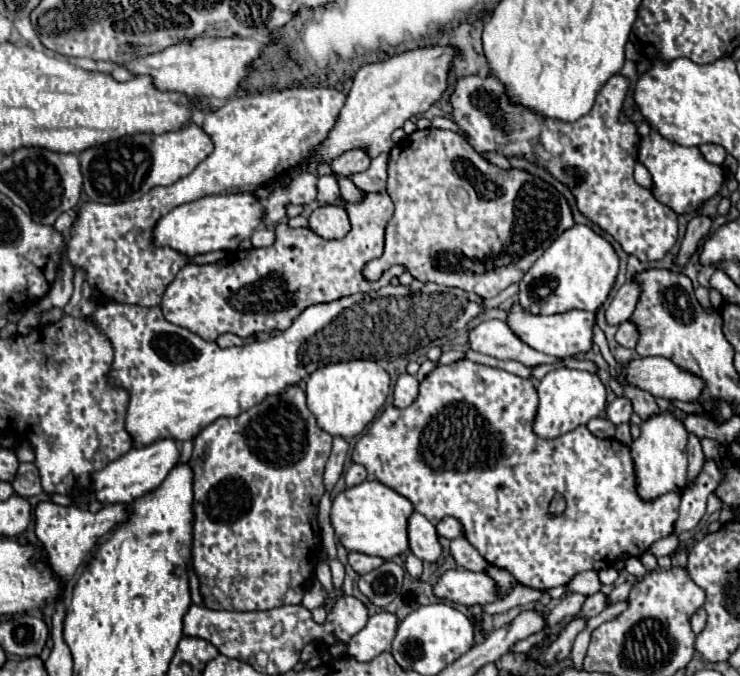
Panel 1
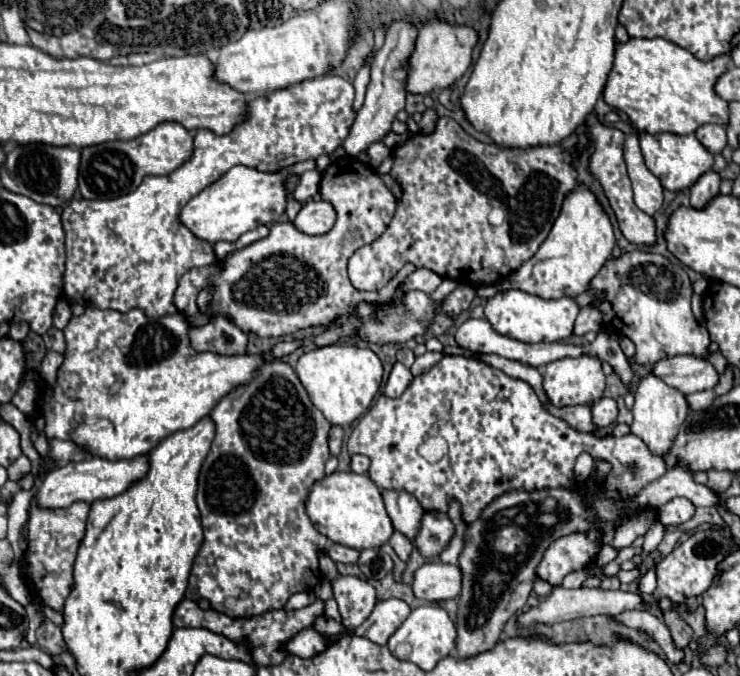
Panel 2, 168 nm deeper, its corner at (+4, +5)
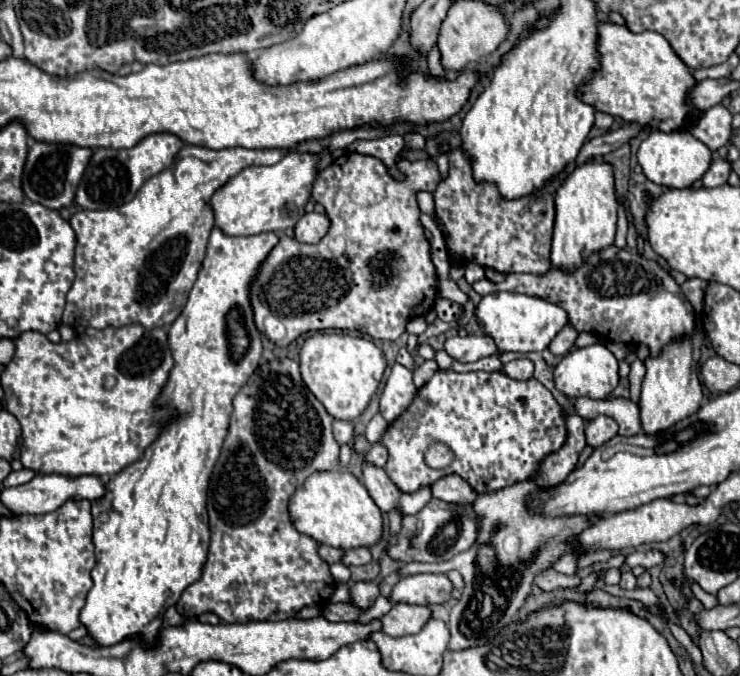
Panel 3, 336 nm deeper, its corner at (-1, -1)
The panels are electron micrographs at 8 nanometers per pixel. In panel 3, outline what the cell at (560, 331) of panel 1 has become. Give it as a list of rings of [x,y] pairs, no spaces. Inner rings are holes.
[[[501,291],[485,295],[481,299],[481,303],[477,305],[477,321],[481,329],[495,339],[501,353],[505,351],[527,353],[527,351],[545,351],[545,347],[549,347],[555,335],[569,323],[569,315],[563,307],[543,301],[539,297]]]

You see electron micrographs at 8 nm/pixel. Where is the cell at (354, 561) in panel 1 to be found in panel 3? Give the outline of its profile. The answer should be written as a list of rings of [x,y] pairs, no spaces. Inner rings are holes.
[[[321,545],[319,547],[319,555],[327,561],[327,563],[341,563],[343,559],[343,551],[337,547],[329,547],[329,545]]]

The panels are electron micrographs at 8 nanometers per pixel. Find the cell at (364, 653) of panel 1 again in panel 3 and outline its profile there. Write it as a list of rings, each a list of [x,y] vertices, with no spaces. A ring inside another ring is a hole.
[[[395,603],[387,615],[383,615],[381,625],[383,633],[389,637],[405,637],[415,635],[431,617],[431,611],[423,605]]]

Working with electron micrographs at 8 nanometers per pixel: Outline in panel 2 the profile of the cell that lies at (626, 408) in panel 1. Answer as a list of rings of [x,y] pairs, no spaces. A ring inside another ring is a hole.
[[[602,397],[592,405],[592,423],[596,427],[608,427],[610,423],[616,421],[616,415],[618,415],[618,407],[616,401],[610,397]]]

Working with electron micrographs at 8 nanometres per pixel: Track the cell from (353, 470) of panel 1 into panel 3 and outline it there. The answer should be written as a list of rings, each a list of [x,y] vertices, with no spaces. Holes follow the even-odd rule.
[[[375,443],[371,447],[371,451],[365,453],[363,461],[369,463],[369,465],[375,465],[375,467],[385,467],[385,463],[387,463],[387,451],[385,451],[385,447],[381,447],[379,443]]]

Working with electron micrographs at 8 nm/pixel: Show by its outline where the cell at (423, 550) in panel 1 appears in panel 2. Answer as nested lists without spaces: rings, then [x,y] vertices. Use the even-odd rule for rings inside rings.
[[[382,489],[382,497],[392,527],[404,533],[408,539],[412,539],[418,533],[420,517],[424,515],[424,509],[418,503],[418,499],[406,491],[394,491],[394,489]]]

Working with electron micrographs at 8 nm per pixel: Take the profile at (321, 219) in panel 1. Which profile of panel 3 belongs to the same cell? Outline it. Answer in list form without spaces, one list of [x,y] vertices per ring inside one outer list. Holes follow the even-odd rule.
[[[305,213],[295,225],[297,241],[301,243],[319,243],[329,231],[329,217],[325,213]]]

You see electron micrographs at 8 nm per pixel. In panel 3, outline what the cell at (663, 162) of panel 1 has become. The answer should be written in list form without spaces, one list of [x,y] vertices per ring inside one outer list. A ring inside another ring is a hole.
[[[681,129],[671,131],[671,133],[651,131],[649,137],[641,143],[637,159],[649,181],[653,181],[661,187],[671,187],[671,189],[691,187],[695,181],[699,181],[707,173],[707,169],[711,167],[711,161],[713,161],[711,149],[707,145],[703,145],[699,139],[695,139],[689,131],[681,131]]]

